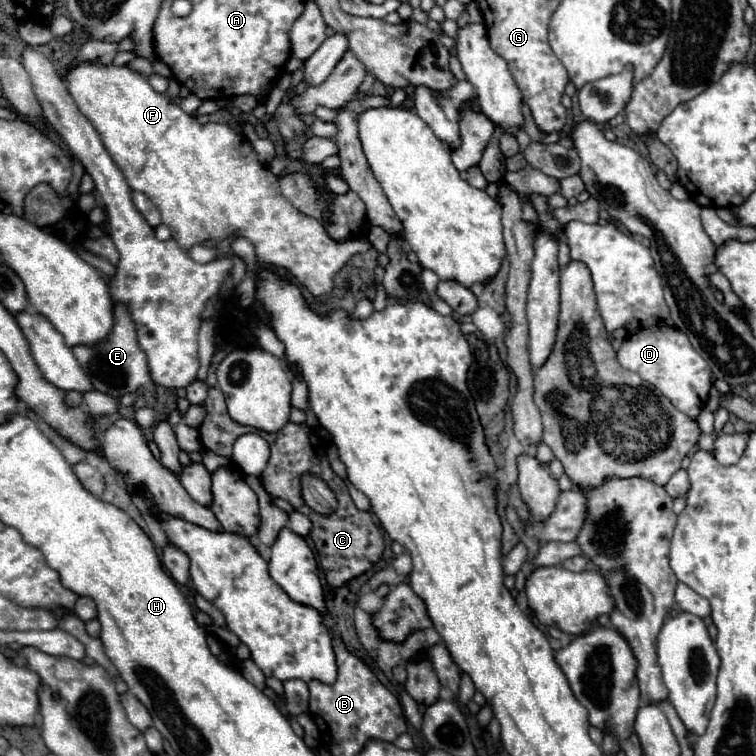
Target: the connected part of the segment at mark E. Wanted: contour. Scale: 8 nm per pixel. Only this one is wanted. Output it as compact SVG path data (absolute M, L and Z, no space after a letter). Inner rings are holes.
M115 303L113 319L115 319L113 329L103 341L95 343L95 345L75 345L71 351L77 357L81 369L85 371L85 375L89 377L93 389L103 391L103 393L119 399L127 393L133 393L137 387L145 387L143 397L139 397L135 401L135 409L143 407L143 405L153 407L155 405L155 397L153 397L155 395L155 383L149 377L147 359L145 359L145 353L141 351L141 347L137 343L137 333L135 333L133 319L129 315L127 307L121 307L121 303Z

